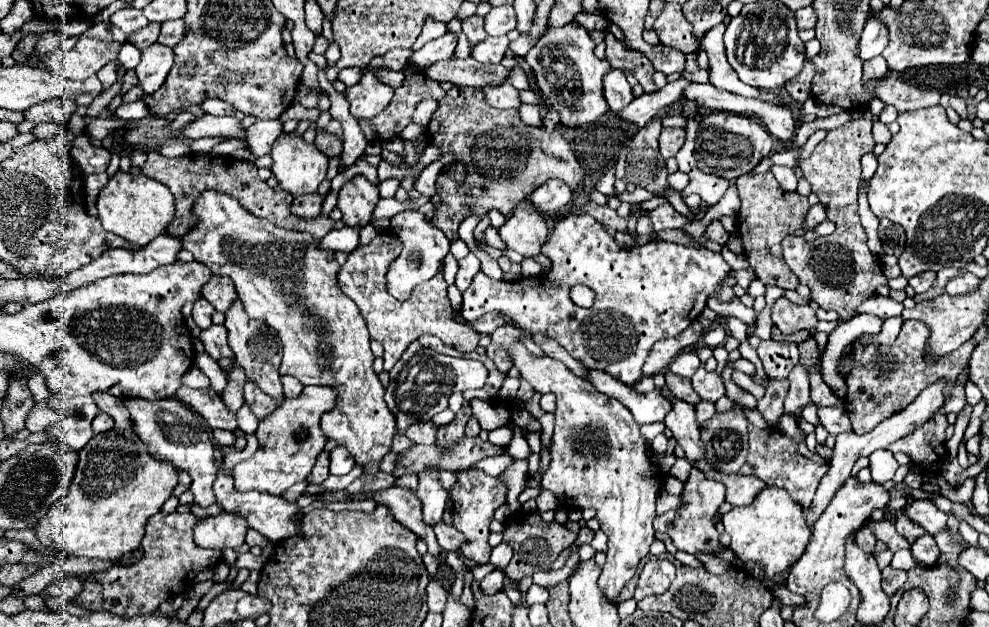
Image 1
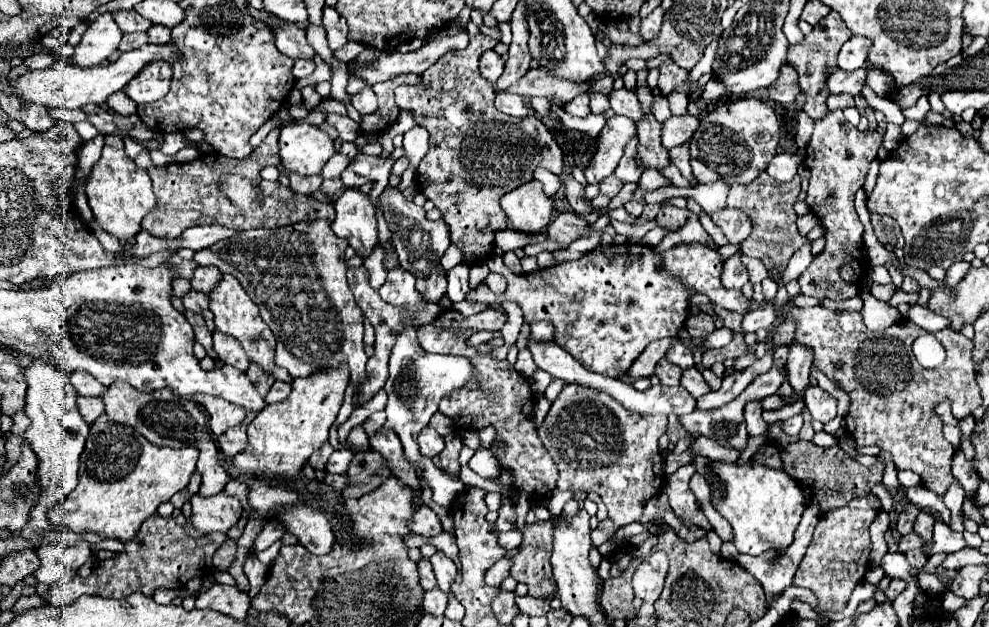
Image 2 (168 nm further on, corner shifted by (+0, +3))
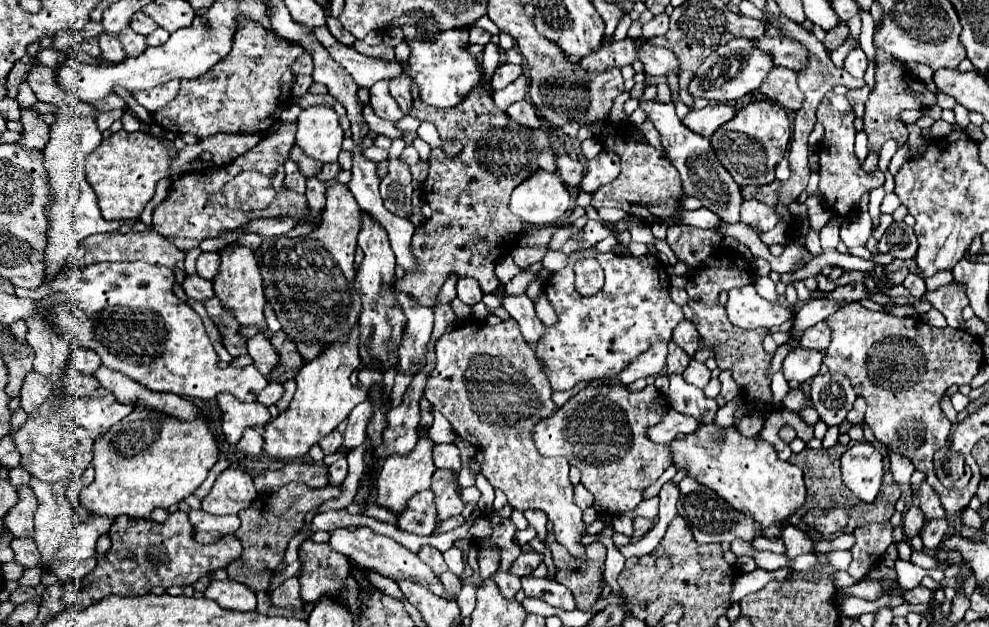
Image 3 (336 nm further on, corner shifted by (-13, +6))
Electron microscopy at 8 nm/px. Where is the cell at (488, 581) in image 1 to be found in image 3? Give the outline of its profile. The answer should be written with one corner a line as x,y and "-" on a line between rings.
523,552
513,564
511,564
511,574
523,578
523,574
531,574
539,564
543,562
543,554
539,552

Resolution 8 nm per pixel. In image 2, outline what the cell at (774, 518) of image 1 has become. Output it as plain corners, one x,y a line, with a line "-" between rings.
710,461
708,471
718,483
724,485
722,497
716,499
712,505
732,525
734,545
740,553
760,555
770,549
784,551
792,543
794,531
806,505
798,483
786,471
752,461
746,461
742,465

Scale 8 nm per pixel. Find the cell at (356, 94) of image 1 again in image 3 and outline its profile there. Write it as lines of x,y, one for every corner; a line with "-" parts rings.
377,82
375,86
371,86
371,108
375,110
375,114
379,118
385,118
385,120
391,120
391,122
397,122
401,120
405,114
401,112
401,108
397,106
397,102
393,100
393,96
389,94
389,88
387,88
387,82

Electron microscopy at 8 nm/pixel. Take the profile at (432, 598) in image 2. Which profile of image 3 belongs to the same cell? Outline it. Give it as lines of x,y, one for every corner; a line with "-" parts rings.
443,572
441,576
441,584
443,584
443,588
445,588
445,592
449,592
449,594
459,594
459,590
461,590
461,578
459,576
455,576
453,572

